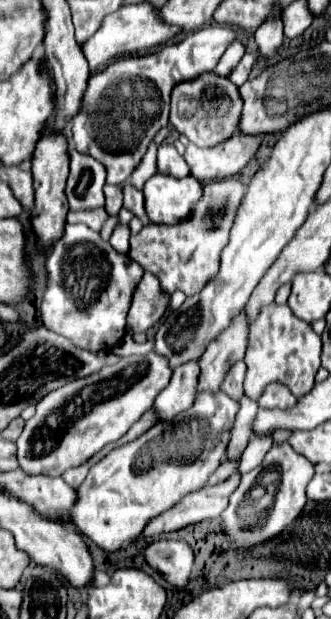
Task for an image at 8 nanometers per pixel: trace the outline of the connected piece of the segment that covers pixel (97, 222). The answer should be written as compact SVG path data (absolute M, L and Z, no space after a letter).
M97 208L97 210L77 210L77 212L69 212L67 214L67 224L89 224L93 230L101 230L105 220L109 218L109 214L105 212L105 208Z

